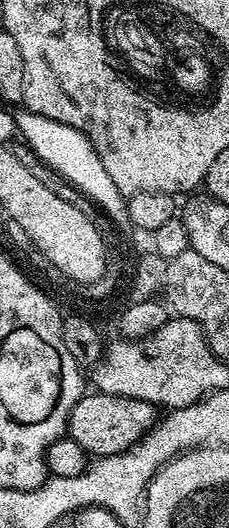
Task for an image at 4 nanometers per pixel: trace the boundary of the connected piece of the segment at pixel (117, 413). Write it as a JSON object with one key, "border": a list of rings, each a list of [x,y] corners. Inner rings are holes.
{"border":[[[86,393],[69,418],[68,438],[74,439],[90,456],[117,455],[135,446],[158,422],[159,411],[152,403],[118,395]],[[93,394],[93,395],[92,395]]]}

